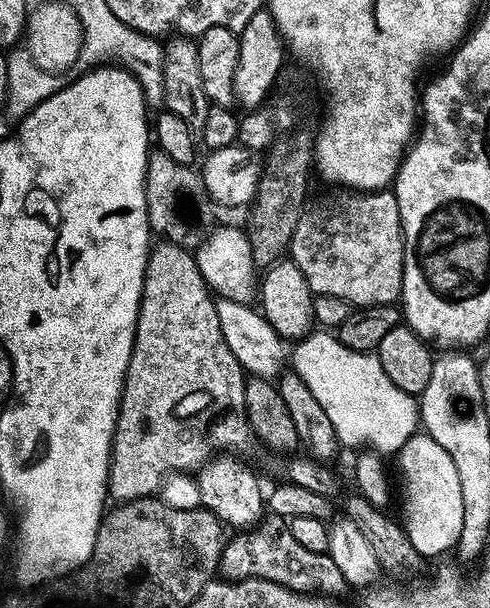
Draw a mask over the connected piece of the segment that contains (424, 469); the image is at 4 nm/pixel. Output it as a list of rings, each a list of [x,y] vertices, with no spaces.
[[[417,433],[397,452],[403,485],[401,524],[411,545],[425,559],[437,557],[458,544],[464,524],[461,481],[452,457],[426,433]]]

